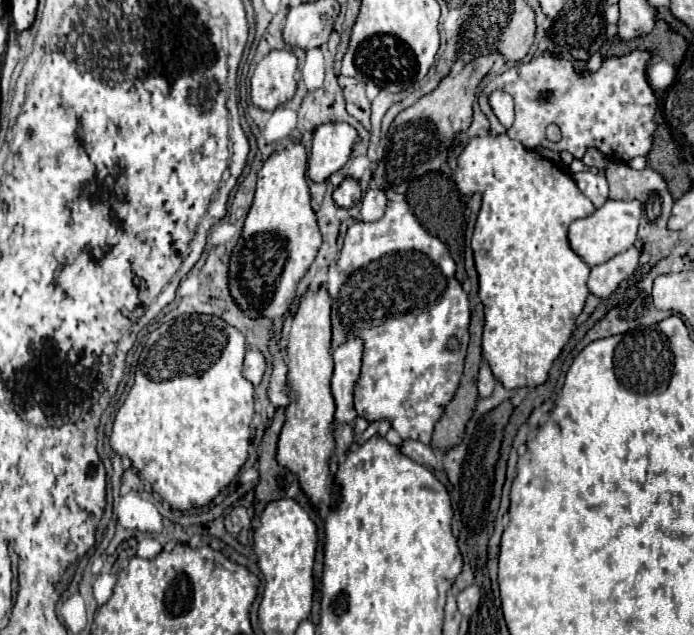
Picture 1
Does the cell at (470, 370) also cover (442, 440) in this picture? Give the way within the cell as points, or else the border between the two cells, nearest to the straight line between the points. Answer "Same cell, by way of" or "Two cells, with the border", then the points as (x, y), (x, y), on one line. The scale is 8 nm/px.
Same cell, by way of (461, 405)

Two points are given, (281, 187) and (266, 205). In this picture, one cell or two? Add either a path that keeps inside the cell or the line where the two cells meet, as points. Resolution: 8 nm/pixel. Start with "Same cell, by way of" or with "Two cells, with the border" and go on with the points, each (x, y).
Same cell, by way of (268, 192)

